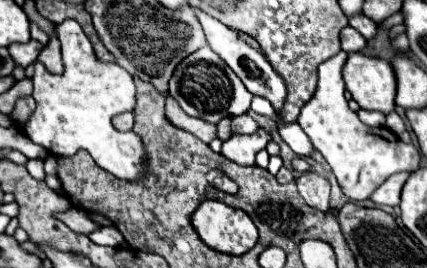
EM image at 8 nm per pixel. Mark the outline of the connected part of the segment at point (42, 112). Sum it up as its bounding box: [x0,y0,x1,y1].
[19,19,145,179]

